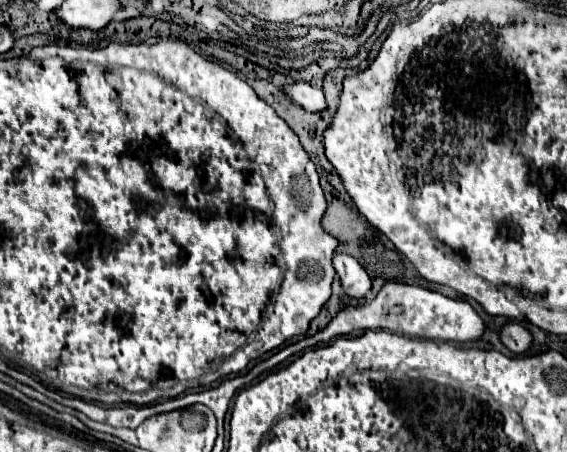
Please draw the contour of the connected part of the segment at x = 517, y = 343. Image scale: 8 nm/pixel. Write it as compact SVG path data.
M508 322L508 324L504 324L502 330L500 330L500 340L502 340L502 344L504 344L510 352L514 352L514 354L526 352L526 350L530 348L530 344L532 344L530 332L528 332L524 326L520 326L518 322Z

